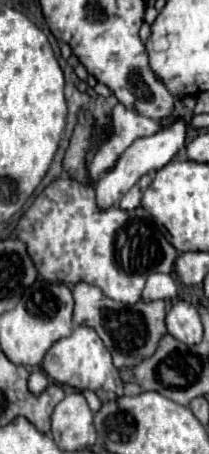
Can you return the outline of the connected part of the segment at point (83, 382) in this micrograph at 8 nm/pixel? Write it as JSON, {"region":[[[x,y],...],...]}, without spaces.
{"region":[[[76,326],[70,336],[60,338],[46,352],[42,368],[54,382],[66,384],[66,386],[76,388],[76,390],[88,388],[88,390],[96,392],[102,402],[116,400],[124,394],[124,384],[118,376],[116,366],[112,364],[112,354],[110,354],[110,350],[106,350],[104,342],[98,338],[96,330],[90,326]]]}

